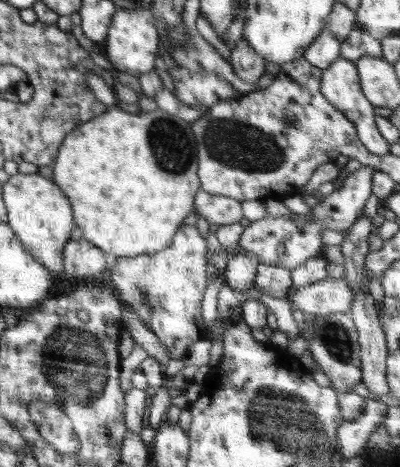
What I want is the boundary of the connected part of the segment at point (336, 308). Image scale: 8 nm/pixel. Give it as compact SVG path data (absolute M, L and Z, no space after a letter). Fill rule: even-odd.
M346 274L337 279L325 278L321 281L295 288L285 297L296 314L325 315L348 312L353 299L352 289L346 285Z

